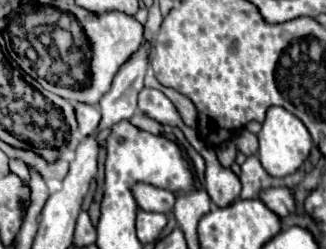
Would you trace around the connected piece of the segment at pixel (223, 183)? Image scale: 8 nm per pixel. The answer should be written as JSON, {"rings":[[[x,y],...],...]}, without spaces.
{"rings":[[[184,124],[184,133],[187,141],[189,142],[206,162],[205,171],[205,186],[210,201],[218,207],[226,207],[232,201],[238,199],[240,195],[240,179],[226,167],[222,167],[216,159],[214,159],[214,149],[210,149],[205,144],[204,139],[200,137],[197,129],[192,129]]]}

